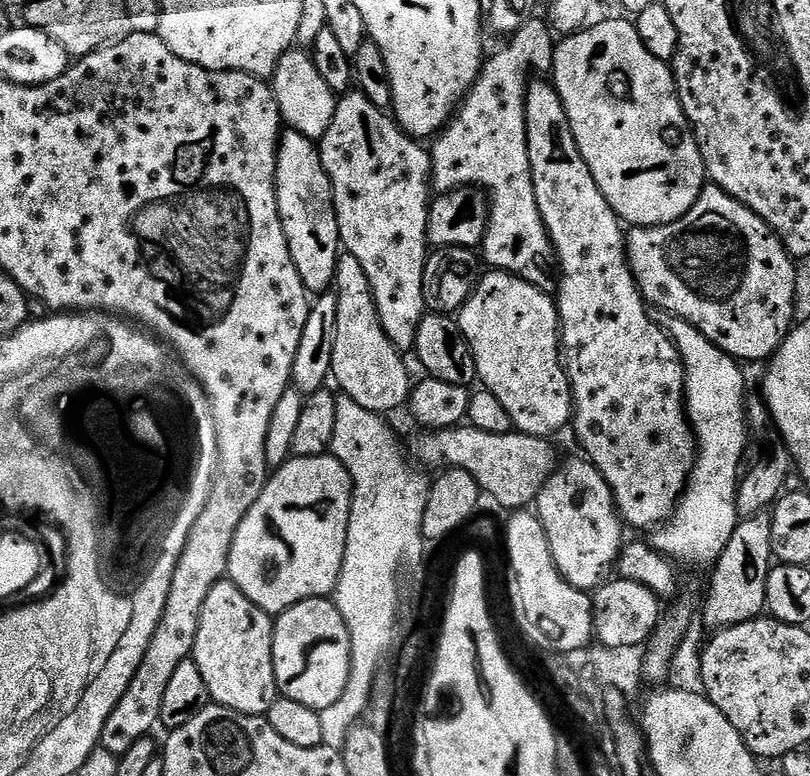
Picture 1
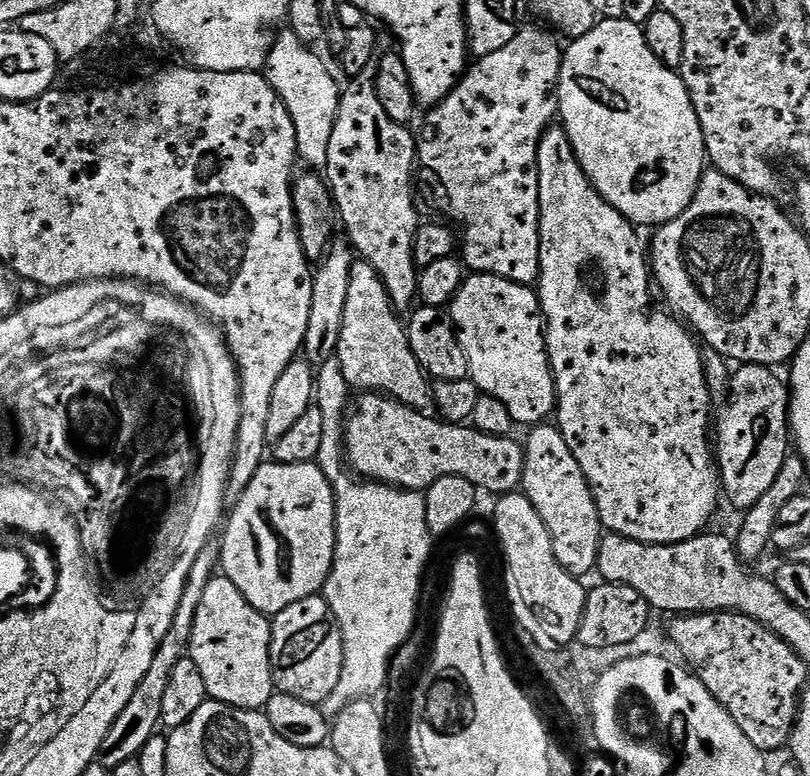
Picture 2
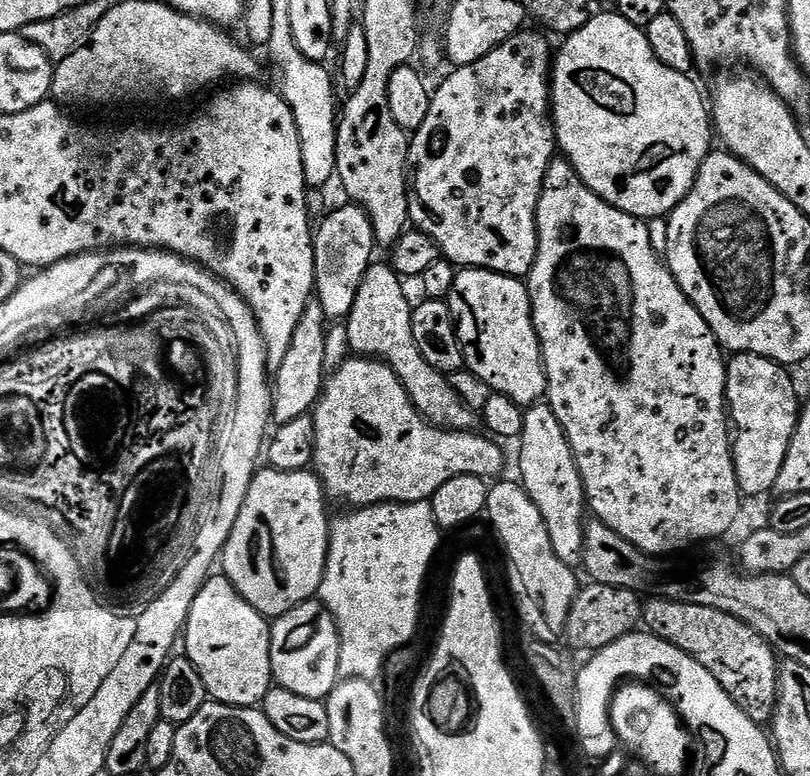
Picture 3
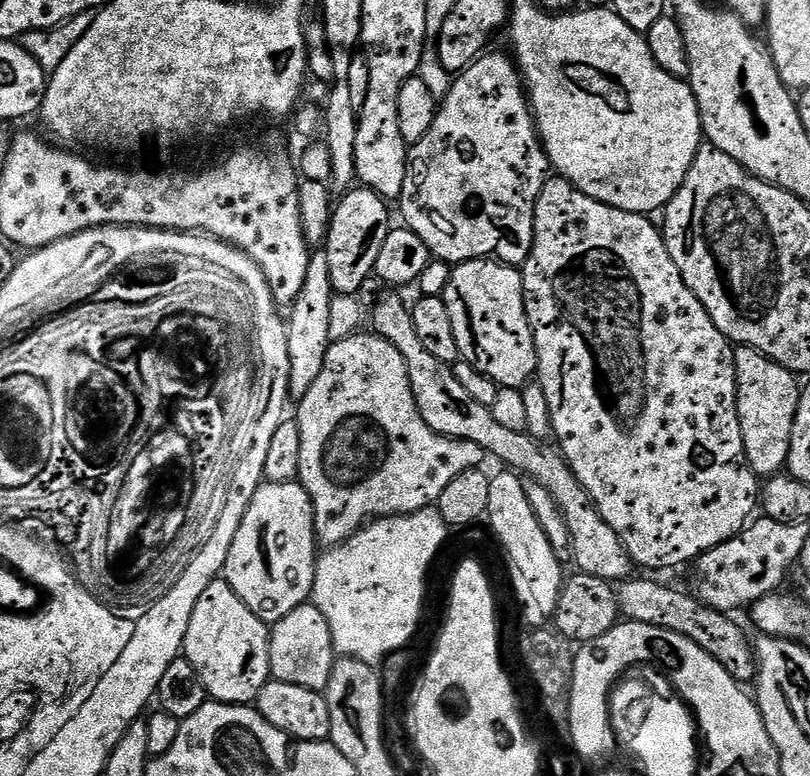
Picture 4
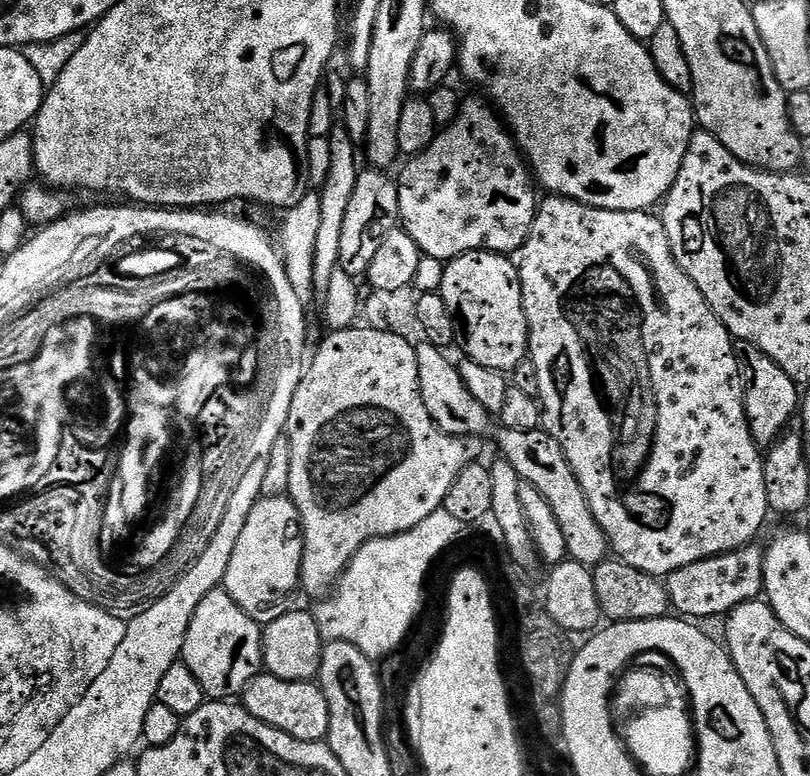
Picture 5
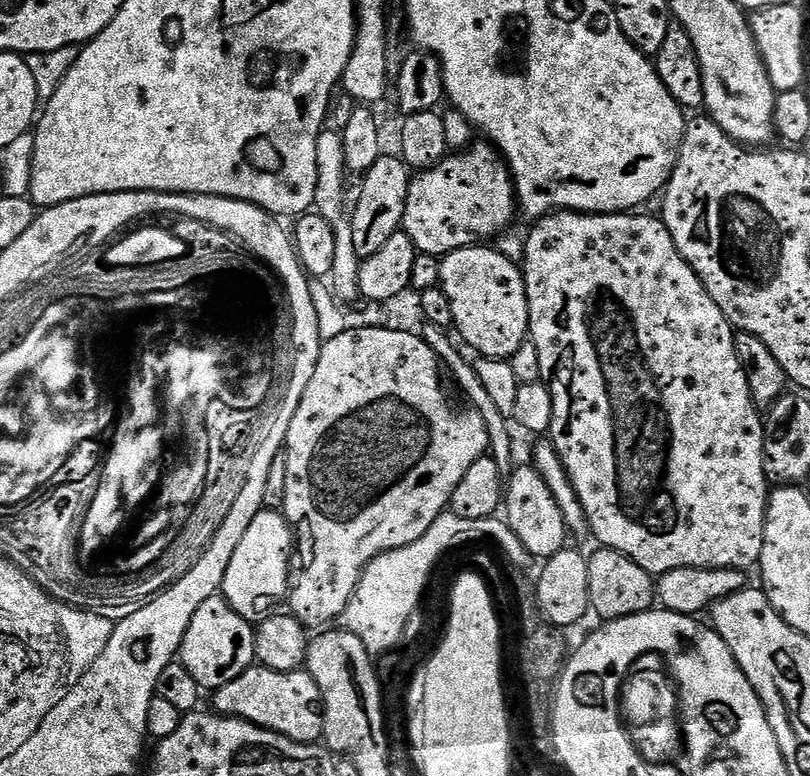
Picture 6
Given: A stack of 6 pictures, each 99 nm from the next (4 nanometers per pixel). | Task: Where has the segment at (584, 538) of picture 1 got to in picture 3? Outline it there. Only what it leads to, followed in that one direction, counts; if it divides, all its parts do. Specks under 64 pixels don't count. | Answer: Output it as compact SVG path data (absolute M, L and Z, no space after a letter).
M547 402L524 408L524 429L518 441L520 447L519 483L524 485L526 494L538 506L542 522L550 534L550 546L562 562L576 566L584 554L584 526L586 523L586 497L584 483L576 465L570 442L558 422L558 414Z

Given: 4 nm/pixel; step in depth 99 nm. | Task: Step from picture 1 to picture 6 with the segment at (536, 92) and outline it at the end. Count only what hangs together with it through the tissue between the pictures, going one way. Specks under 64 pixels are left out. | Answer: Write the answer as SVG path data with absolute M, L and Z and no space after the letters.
M557 210L535 221L533 228L536 229L524 244L522 271L528 299L528 334L530 343L538 346L542 377L552 391L554 402L550 443L558 450L570 474L570 482L586 510L588 527L591 535L596 535L597 545L626 554L656 578L682 566L755 569L762 554L770 485L764 473L764 422L761 413L756 413L758 405L752 400L748 373L736 353L736 332L718 302L710 298L690 262L686 262L678 246L674 246L674 238L663 219L636 215L640 214Z

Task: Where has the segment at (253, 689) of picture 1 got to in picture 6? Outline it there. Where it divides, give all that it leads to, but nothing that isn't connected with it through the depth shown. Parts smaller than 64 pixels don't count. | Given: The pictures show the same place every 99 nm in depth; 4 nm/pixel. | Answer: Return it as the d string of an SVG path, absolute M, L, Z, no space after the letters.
M223 595L206 598L206 602L194 610L190 626L186 626L178 660L194 674L194 682L198 682L201 689L215 690L226 686L226 682L234 682L234 678L257 663L255 627L230 607Z

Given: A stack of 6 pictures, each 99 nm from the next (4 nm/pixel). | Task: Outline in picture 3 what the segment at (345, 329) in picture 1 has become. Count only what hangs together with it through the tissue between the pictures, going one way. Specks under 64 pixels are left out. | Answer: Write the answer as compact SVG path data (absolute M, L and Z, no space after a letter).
M374 262L368 267L362 278L362 286L358 286L358 298L354 298L354 306L346 317L349 349L357 357L380 360L390 366L390 370L398 374L410 402L429 424L454 432L473 431L477 427L475 424L478 424L478 413L470 410L470 406L466 406L466 402L458 398L458 394L450 386L448 376L434 370L434 366L430 366L430 362L422 358L414 342L414 304L413 301L408 301L404 285L405 281L391 263Z

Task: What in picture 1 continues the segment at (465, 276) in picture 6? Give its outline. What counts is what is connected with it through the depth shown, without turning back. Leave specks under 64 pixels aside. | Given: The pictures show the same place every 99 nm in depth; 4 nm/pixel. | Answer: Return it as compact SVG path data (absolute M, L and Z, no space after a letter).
M488 270L479 277L478 283L473 287L471 296L468 301L460 307L458 313L458 323L462 334L466 338L466 342L470 346L470 350L474 354L474 362L476 363L476 375L479 383L483 385L487 392L494 394L494 398L498 398L498 402L502 402L506 414L510 414L512 419L512 427L515 431L524 432L527 436L542 436L552 438L559 428L567 429L572 418L572 387L568 381L565 361L562 359L562 345L560 342L560 313L556 311L555 299L545 289L535 288L530 282L526 282L522 278L512 276L508 272L498 272Z

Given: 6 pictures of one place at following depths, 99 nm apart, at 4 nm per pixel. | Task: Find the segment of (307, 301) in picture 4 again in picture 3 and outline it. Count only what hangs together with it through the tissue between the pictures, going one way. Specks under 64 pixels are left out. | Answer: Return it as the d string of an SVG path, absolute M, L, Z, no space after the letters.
M309 300L306 310L302 310L302 318L298 318L298 327L294 330L294 338L290 338L290 350L286 350L286 358L274 372L272 391L271 423L279 426L286 422L294 422L294 418L309 415L316 407L320 393L324 391L326 379L326 334L329 327L324 319L324 311L318 301Z

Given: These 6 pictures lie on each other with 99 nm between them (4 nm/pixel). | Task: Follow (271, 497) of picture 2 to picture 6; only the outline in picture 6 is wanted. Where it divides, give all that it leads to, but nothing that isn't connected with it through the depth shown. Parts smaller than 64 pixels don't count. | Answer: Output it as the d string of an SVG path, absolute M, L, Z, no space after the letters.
M265 510L250 522L246 534L242 534L242 542L238 542L238 550L234 550L234 558L230 558L230 566L226 566L226 578L222 595L242 618L250 622L259 622L266 616L273 615L280 603L285 603L290 592L290 576L288 580L288 563L292 560L293 525L284 517L283 511Z

